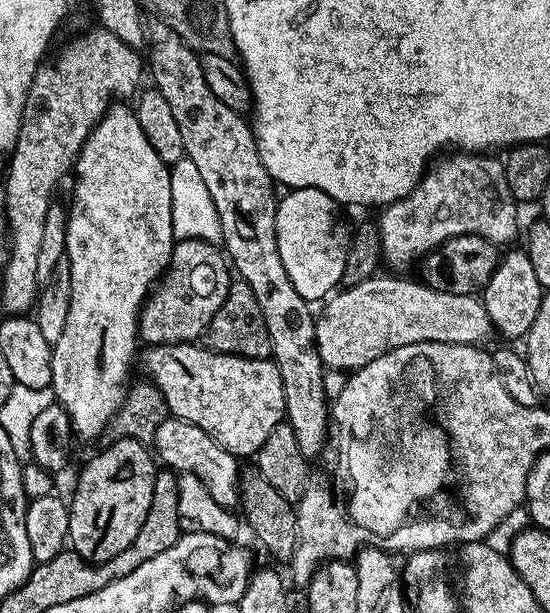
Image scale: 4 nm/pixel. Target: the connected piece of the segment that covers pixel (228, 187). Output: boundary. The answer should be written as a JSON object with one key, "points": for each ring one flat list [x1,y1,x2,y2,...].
{"points":[[154,20,145,27,148,51,148,74,154,77,153,89,164,96,164,100,172,107,172,117,180,128,180,136,184,136,185,157,196,164,204,185,208,187,208,196,212,196,212,204,216,204,216,216,220,216,222,229,221,245,229,265,236,271,237,277,252,288,256,301,260,303,260,313,264,316,264,324,268,328,268,337,272,340,272,361,280,368,280,380,284,384,284,404,286,405,285,421,296,432,296,444,300,444,300,452,308,460,326,446,326,433,332,430,332,402,324,394,324,376,327,367,322,365,320,352,316,344,315,319,308,312,308,304,296,288,292,288,292,280,288,280,288,272,284,272,284,264,280,260,280,248,276,236,276,216,278,215,279,195,274,194,276,183,270,177,268,168,264,168,264,160,260,160,258,145,254,139,251,123,232,108,228,108,208,88,204,81,202,60,194,53,168,24]]}

